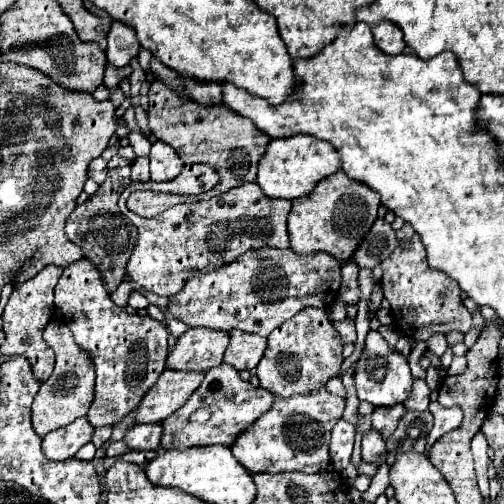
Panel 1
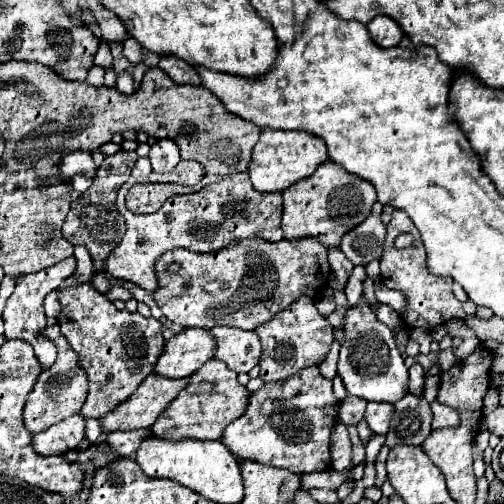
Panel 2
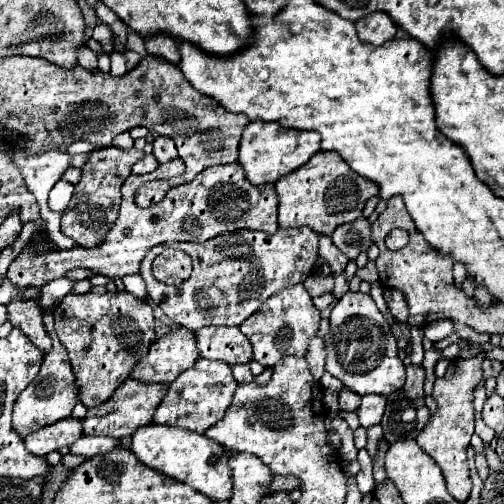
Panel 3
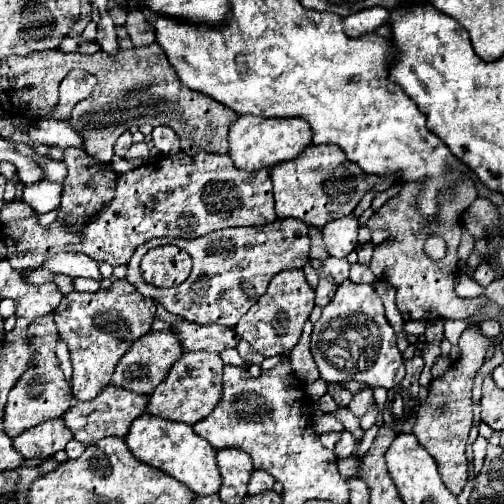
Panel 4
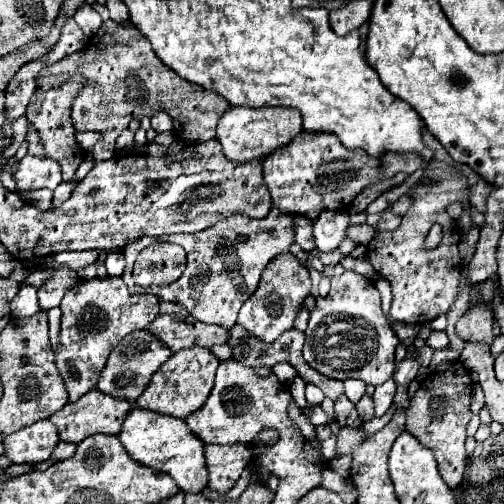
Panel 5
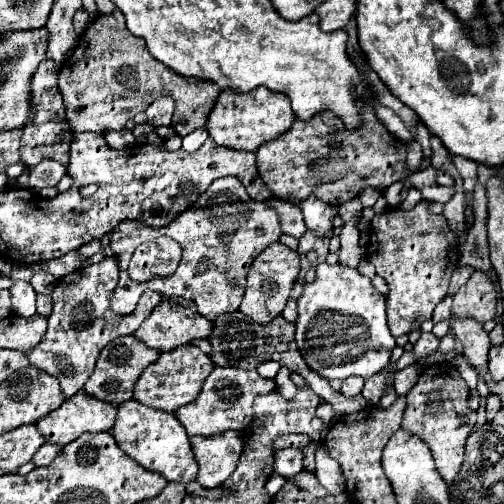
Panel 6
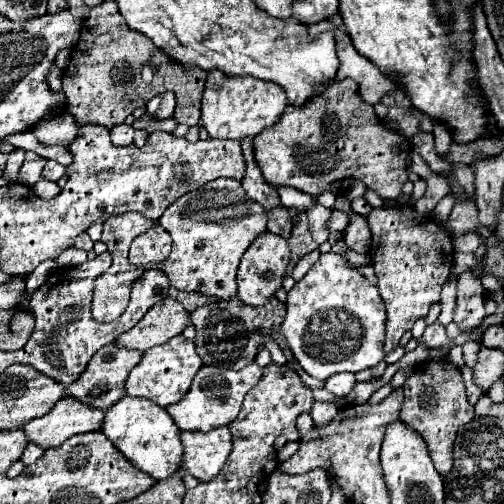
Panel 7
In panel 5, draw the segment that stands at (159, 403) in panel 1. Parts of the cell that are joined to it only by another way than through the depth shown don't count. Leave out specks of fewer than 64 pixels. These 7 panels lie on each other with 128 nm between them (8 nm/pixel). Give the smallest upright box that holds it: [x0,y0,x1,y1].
[48,390,132,444]

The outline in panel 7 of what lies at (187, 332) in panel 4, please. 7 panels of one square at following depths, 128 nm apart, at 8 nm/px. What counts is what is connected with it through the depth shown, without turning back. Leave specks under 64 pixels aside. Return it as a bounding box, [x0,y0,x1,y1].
[114,298,190,352]

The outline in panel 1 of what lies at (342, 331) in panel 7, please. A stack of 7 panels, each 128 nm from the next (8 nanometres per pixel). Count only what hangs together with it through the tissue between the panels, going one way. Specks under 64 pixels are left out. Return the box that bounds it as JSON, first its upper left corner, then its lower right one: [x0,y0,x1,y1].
[352,330,412,406]

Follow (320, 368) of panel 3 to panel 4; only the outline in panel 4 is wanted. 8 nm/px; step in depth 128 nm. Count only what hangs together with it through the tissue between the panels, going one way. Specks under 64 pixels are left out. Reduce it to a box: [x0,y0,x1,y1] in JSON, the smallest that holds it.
[288,322,320,384]

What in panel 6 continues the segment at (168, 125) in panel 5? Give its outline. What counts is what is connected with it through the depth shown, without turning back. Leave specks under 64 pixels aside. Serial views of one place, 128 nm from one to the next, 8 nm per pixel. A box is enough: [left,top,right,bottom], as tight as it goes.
[146,96,174,126]

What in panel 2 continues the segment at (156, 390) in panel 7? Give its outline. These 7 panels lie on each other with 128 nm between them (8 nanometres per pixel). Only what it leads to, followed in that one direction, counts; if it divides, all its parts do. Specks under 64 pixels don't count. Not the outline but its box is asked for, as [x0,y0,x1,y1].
[152,358,250,440]

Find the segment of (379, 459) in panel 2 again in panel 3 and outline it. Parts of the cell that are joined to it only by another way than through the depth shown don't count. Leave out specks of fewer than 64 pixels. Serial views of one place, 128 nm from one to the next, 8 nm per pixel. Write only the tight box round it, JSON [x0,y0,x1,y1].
[366,424,382,456]

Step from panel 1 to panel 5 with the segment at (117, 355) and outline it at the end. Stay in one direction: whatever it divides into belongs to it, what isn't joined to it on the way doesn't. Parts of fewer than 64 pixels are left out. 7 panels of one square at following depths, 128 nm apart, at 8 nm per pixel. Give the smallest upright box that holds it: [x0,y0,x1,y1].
[54,276,160,402]

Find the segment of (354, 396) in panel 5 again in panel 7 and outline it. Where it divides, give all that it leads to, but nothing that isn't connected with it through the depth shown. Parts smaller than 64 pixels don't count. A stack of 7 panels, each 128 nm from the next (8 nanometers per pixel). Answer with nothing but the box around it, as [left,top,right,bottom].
[324,372,356,396]

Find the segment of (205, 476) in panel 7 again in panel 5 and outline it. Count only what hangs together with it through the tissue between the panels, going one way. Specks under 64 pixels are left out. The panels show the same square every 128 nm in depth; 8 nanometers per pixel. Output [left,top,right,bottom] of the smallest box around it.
[206,444,254,492]

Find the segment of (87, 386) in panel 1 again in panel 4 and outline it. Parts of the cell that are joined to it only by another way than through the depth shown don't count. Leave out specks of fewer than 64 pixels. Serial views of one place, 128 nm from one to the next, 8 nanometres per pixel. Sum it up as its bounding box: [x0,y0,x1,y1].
[4,314,72,438]

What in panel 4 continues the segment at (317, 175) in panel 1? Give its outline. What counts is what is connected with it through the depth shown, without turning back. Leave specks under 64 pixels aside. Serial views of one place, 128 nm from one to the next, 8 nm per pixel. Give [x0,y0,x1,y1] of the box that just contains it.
[228,116,312,170]

